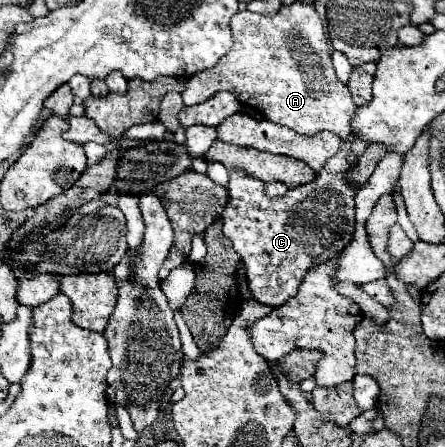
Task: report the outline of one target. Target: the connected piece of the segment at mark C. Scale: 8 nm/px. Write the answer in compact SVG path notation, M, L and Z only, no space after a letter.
M353 135L349 143L341 143L337 155L325 163L314 181L276 198L265 195L263 181L253 179L243 171L231 171L229 203L221 215L223 235L231 239L235 253L241 257L249 289L257 301L265 305L283 305L297 295L299 285L311 267L327 263L353 241L353 199L361 185L347 177L347 173L353 169L349 155L357 155L359 159L365 153L365 145L365 141Z

